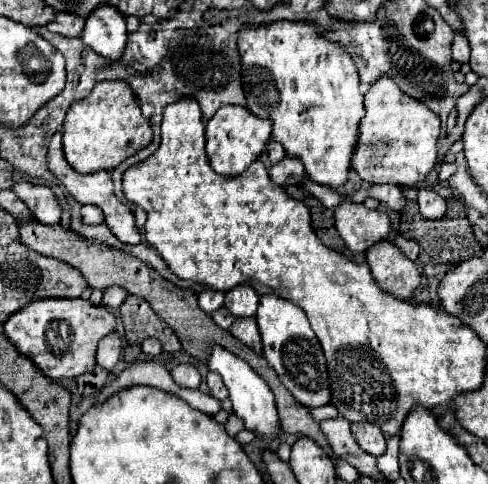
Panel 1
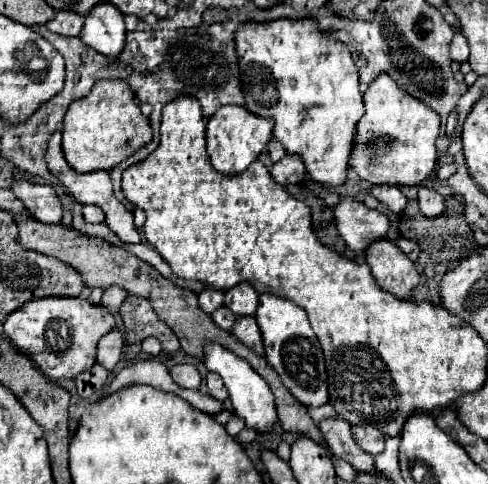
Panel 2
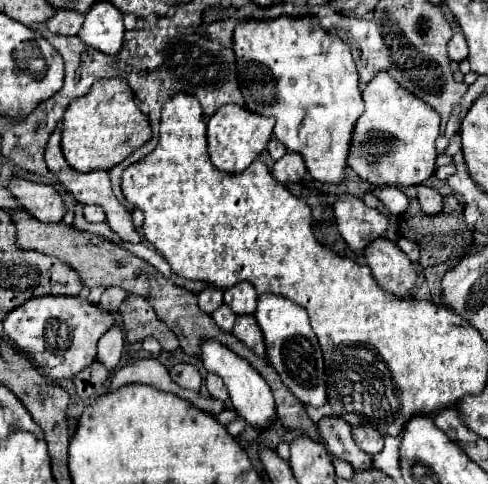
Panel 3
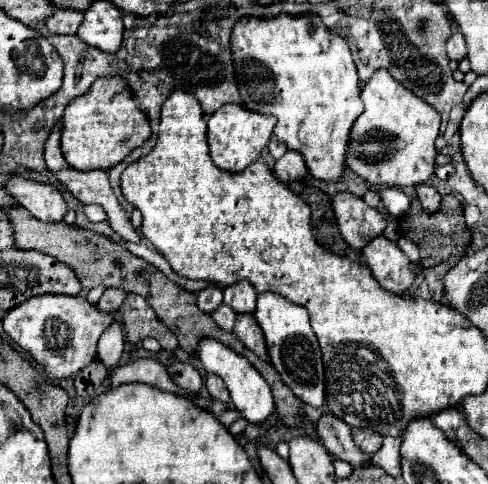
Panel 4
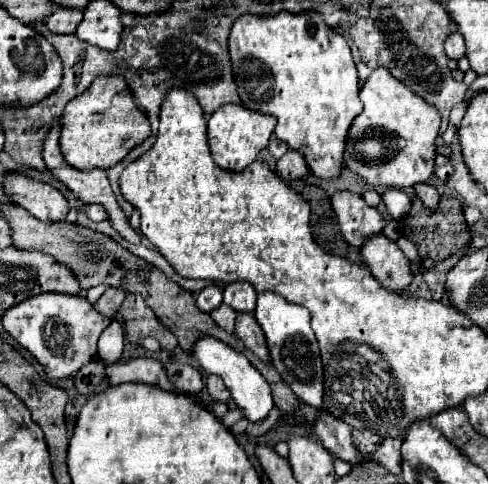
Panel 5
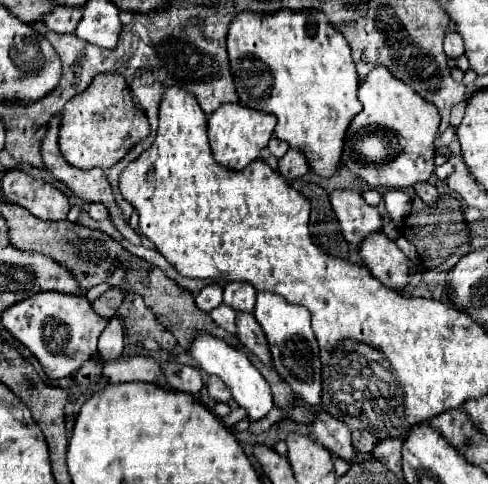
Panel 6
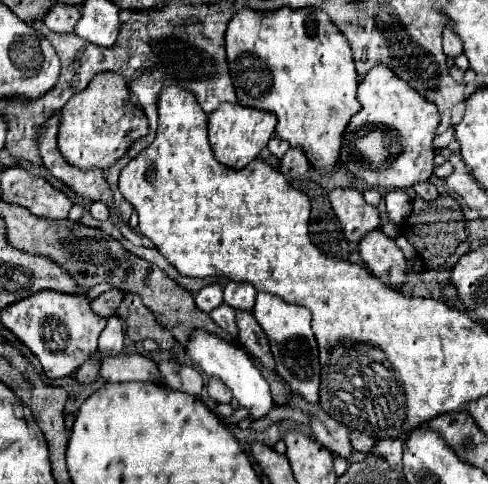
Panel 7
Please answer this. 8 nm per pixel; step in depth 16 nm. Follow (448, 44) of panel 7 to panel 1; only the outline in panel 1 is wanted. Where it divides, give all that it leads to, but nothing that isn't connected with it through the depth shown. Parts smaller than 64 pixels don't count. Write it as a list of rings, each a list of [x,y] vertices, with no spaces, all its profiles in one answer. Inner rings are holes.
[[[456,36],[452,44],[452,58],[460,64],[466,64],[470,60],[470,46],[464,36]]]

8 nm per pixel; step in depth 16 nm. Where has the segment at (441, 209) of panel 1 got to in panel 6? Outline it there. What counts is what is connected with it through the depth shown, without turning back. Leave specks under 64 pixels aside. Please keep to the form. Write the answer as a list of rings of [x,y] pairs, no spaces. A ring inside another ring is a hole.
[[[428,182],[416,184],[414,190],[416,190],[416,194],[418,194],[426,204],[434,204],[434,202],[438,202],[438,198],[440,198],[438,190],[436,190],[432,184],[428,184]]]

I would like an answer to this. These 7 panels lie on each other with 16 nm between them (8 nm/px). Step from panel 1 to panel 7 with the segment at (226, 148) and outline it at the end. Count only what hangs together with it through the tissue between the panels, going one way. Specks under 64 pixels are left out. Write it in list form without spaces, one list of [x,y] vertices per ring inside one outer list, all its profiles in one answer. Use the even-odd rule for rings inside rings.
[[[220,104],[216,112],[208,118],[208,138],[214,152],[214,158],[234,170],[242,170],[246,164],[258,158],[260,150],[268,146],[268,140],[272,138],[276,128],[276,116],[262,110],[252,110],[240,104]]]

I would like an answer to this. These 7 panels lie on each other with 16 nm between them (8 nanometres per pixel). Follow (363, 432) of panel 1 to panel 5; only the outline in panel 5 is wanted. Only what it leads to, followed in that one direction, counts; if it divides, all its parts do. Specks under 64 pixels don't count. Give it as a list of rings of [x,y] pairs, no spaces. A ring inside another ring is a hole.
[[[352,430],[352,438],[358,450],[364,454],[372,454],[382,444],[382,438],[370,430]]]

